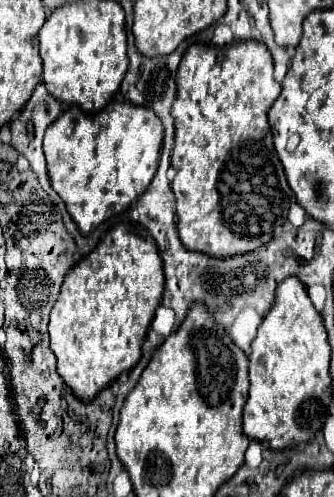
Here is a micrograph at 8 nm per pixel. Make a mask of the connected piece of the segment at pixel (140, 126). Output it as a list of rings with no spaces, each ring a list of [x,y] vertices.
[[[108,103],[98,113],[66,109],[44,135],[44,155],[52,189],[62,197],[80,233],[88,235],[108,217],[124,211],[156,175],[162,123],[154,111],[134,103]]]

